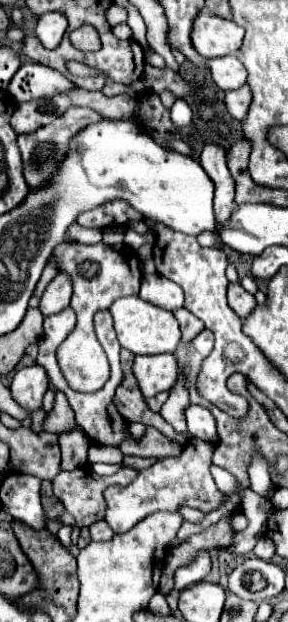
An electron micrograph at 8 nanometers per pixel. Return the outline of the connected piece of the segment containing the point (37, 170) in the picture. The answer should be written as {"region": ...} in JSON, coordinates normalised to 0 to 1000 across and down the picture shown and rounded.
{"region":[[[247,172],[226,185],[212,185],[205,191],[191,191],[177,201],[156,201],[149,207],[128,207],[101,217],[66,217],[66,240],[73,240],[73,256],[80,256],[80,285],[101,297],[101,304],[122,301],[163,301],[163,294],[177,291],[177,281],[191,281],[191,268],[205,268],[205,262],[219,259],[219,249],[233,246],[240,227],[274,217],[274,211],[316,198],[344,198],[344,191],[358,191],[351,185],[337,185],[316,175],[295,172]]]}

